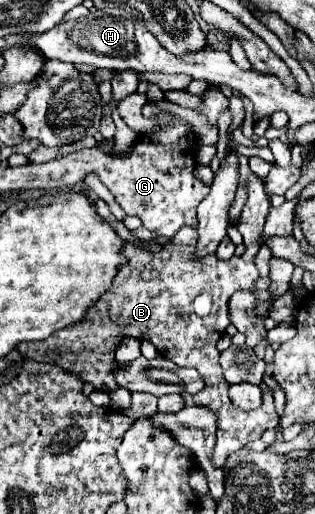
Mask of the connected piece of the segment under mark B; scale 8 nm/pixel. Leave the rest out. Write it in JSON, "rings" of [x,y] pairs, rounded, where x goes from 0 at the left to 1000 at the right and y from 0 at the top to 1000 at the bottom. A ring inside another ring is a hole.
{"rings":[[[768,302],[762,360],[781,360],[787,368],[787,391],[756,440],[781,481],[768,500],[698,508],[686,492],[667,492],[641,504],[622,504],[616,484],[629,473],[629,453],[616,442],[571,446],[559,461],[546,461],[546,469],[495,496],[400,473],[406,516],[381,523],[362,554],[298,589],[298,597],[286,597],[273,621],[260,628],[222,632],[216,640],[178,644],[165,656],[152,656],[152,663],[102,667],[76,679],[83,687],[70,687],[76,695],[184,710],[216,726],[248,726],[260,741],[292,745],[311,761],[356,761],[368,753],[356,718],[375,671],[400,656],[489,667],[514,695],[552,702],[571,714],[616,714],[635,730],[648,730],[648,761],[575,770],[590,792],[648,788],[660,796],[686,796],[686,807],[698,811],[698,835],[686,842],[686,870],[673,889],[686,909],[711,909],[724,881],[743,881],[775,866],[825,854],[844,835],[876,835],[883,827],[867,761],[857,757],[832,767],[832,788],[813,798],[768,800],[743,792],[724,772],[730,749],[711,737],[692,706],[698,683],[686,679],[686,667],[711,652],[711,640],[730,632],[724,578],[737,578],[737,570],[756,562],[794,562],[813,570],[813,578],[851,578],[851,566],[819,566],[800,558],[800,551],[819,543],[819,523],[806,516],[806,500],[825,488],[819,453],[835,447],[860,393],[838,375],[832,352],[794,333],[787,309]]]}

